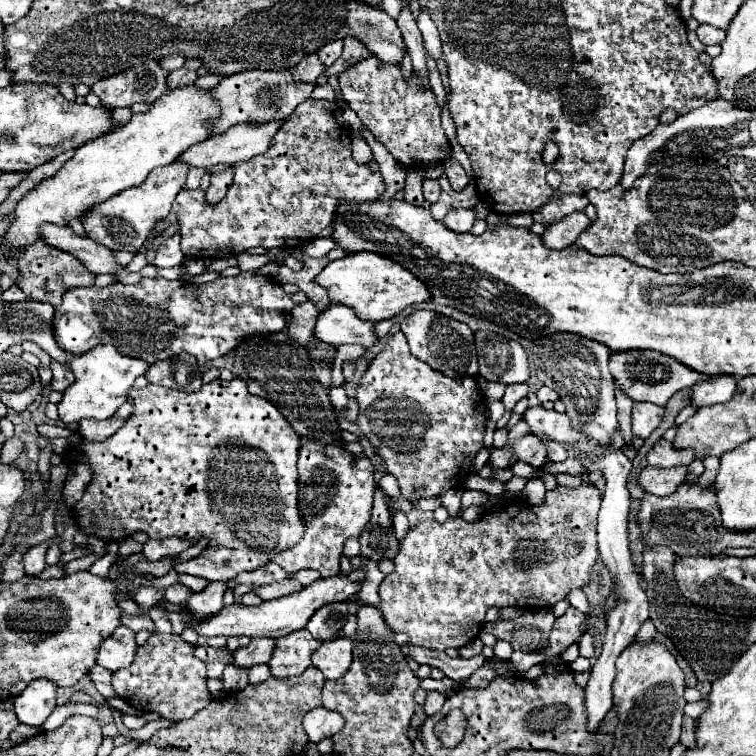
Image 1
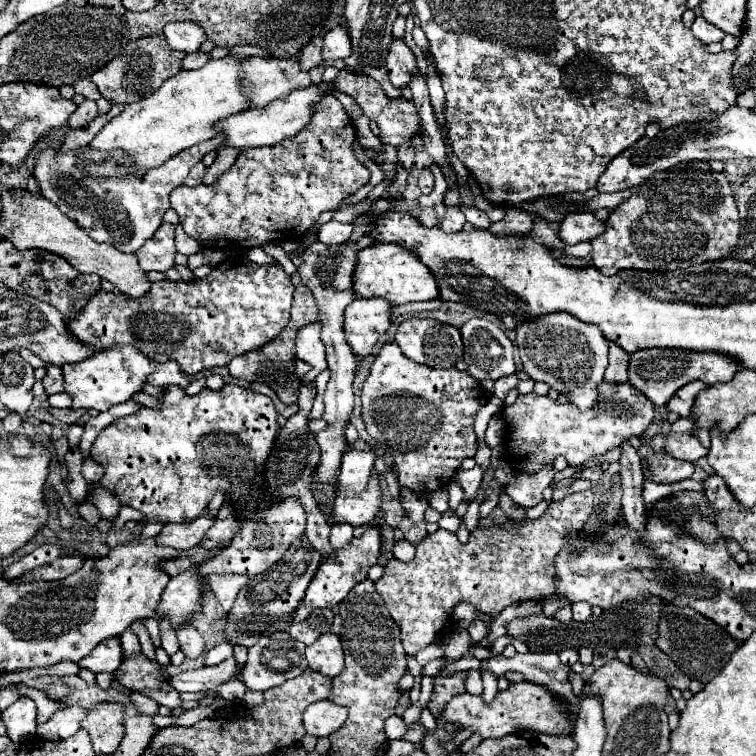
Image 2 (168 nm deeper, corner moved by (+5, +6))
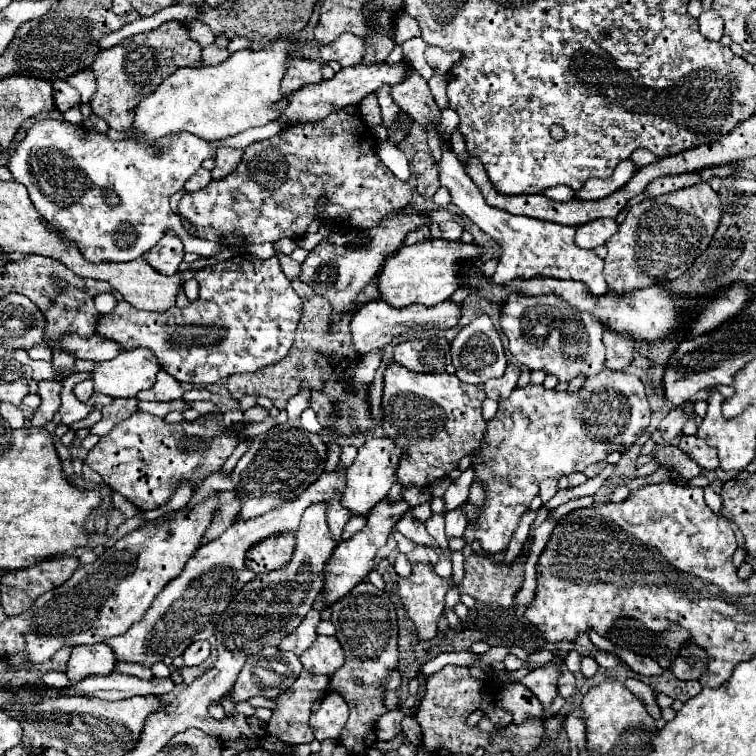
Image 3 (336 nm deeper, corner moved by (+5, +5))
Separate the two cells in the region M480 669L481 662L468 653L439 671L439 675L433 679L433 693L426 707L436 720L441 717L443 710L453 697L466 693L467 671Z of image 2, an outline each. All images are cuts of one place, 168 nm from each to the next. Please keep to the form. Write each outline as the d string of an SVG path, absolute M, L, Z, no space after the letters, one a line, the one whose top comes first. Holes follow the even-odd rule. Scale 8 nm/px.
M466 654L460 660L452 661L452 663L447 664L446 667L439 671L439 675L453 675L453 673L458 673L459 671L470 671L470 670L480 670L481 662L475 659L473 655Z
M459 671L453 673L453 675L435 676L435 679L433 679L433 693L431 693L431 699L429 699L426 708L436 720L441 717L443 710L453 697L456 697L457 694L466 693L466 677L466 671Z

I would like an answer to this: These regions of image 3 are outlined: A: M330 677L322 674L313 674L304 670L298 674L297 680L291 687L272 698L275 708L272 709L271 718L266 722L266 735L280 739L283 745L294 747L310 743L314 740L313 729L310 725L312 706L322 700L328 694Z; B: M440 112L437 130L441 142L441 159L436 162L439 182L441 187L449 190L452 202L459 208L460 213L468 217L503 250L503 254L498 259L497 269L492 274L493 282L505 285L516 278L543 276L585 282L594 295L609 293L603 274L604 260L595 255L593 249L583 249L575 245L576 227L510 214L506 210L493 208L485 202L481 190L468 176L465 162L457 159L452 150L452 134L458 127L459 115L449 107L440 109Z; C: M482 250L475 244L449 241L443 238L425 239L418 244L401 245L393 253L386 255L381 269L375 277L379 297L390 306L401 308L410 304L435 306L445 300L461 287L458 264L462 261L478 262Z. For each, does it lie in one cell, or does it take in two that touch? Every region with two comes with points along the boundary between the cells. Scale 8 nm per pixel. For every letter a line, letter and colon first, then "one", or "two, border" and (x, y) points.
A: one
B: one
C: one

